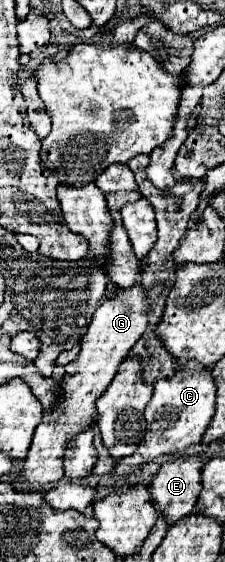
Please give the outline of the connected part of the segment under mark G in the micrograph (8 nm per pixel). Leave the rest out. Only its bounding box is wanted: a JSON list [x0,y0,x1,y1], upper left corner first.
[21,274,149,486]

